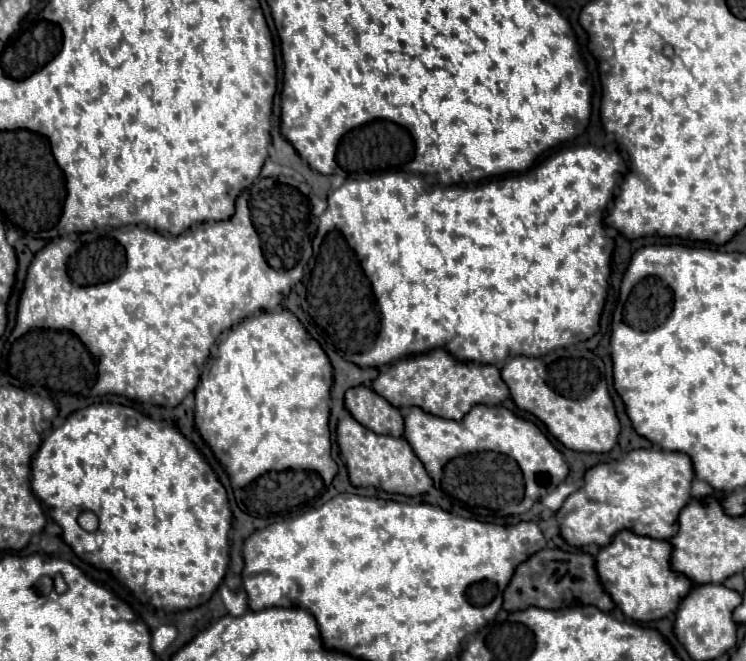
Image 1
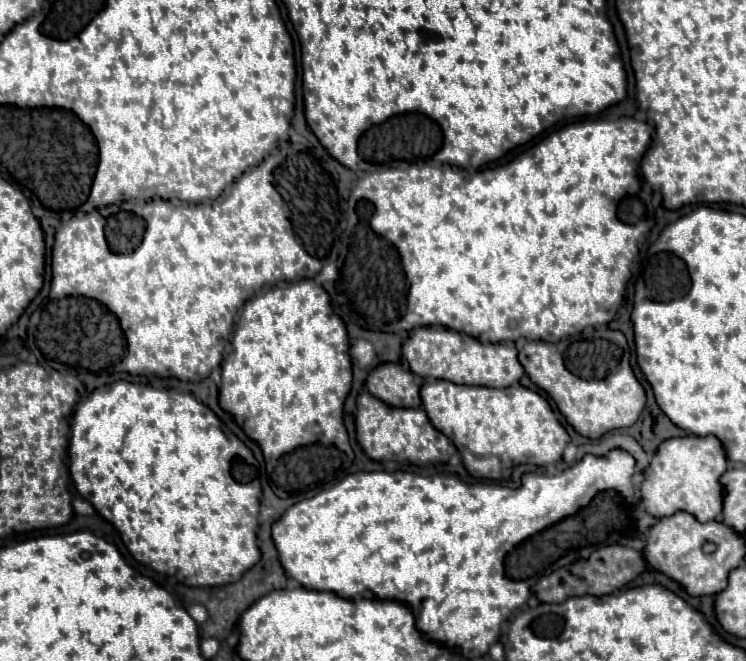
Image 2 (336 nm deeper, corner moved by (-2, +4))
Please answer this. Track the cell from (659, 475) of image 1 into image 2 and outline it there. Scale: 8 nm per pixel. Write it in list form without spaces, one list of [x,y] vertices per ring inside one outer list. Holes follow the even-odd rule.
[[[715,435],[707,437],[673,437],[663,441],[657,447],[649,467],[643,473],[641,487],[641,505],[647,515],[655,519],[669,517],[677,511],[691,513],[699,523],[713,521],[721,513],[721,485],[719,477],[727,469],[727,459],[723,447]]]

